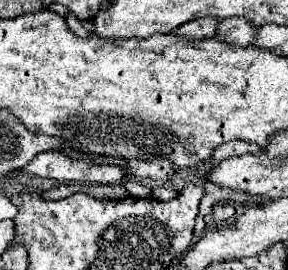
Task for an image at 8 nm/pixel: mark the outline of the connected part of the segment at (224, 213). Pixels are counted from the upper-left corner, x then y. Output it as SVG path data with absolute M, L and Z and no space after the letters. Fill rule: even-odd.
M218 203L218 205L214 205L214 221L216 221L216 223L218 223L218 221L228 221L228 219L232 219L234 213L236 213L236 209L234 209L232 205L228 205L228 203Z

